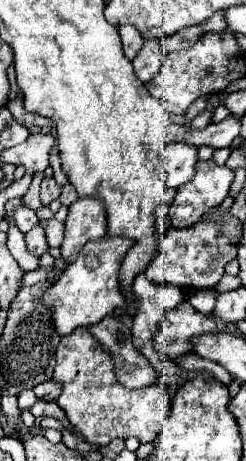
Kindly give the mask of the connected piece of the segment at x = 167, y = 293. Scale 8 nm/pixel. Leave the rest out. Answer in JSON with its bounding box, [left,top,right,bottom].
[132,274,186,350]

